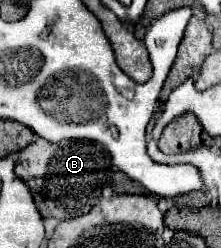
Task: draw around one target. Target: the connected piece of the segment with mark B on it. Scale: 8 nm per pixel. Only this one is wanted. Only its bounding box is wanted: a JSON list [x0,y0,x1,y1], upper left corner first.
[16,137,112,221]

